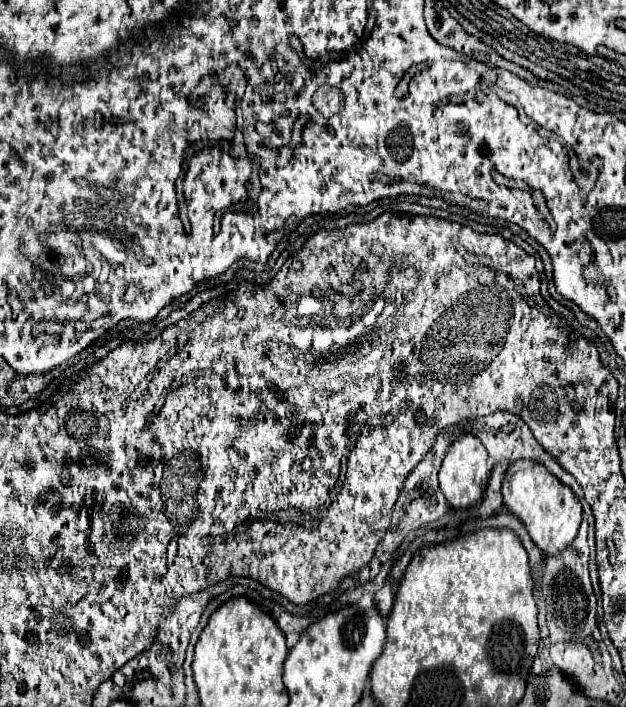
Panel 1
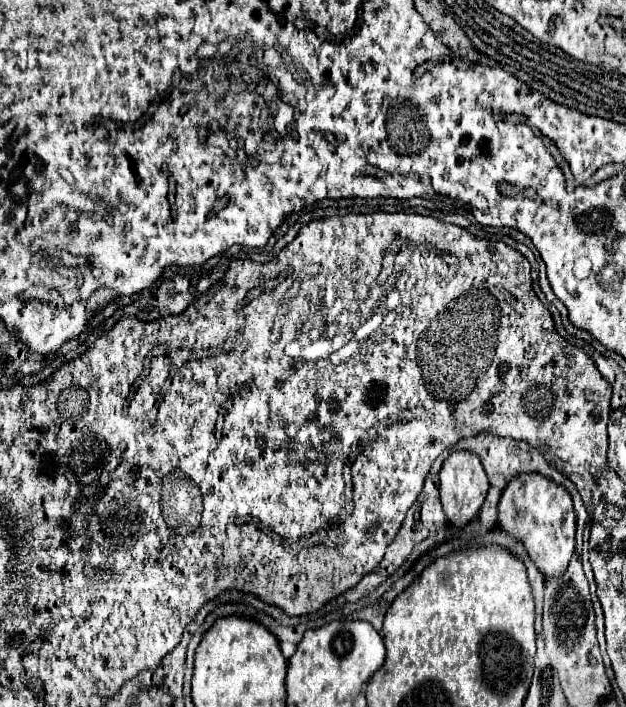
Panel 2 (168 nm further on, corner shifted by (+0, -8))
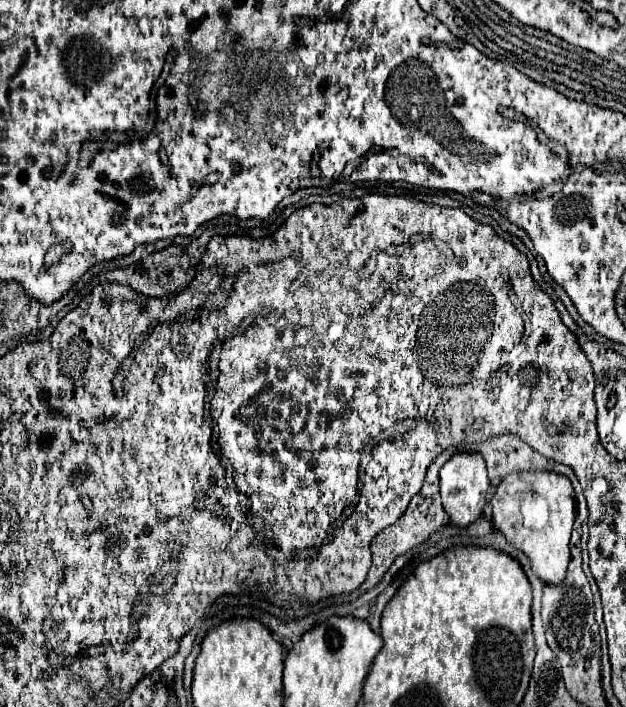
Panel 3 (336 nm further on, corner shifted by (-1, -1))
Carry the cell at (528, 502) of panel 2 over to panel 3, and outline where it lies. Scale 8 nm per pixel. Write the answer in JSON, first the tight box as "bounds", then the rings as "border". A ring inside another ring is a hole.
{"bounds":[492,471,576,585],"border":[[[520,471],[502,479],[492,495],[492,523],[516,549],[524,551],[532,561],[532,571],[548,585],[558,585],[566,577],[566,567],[570,563],[570,535],[576,519],[574,489],[568,477],[552,471]]]}

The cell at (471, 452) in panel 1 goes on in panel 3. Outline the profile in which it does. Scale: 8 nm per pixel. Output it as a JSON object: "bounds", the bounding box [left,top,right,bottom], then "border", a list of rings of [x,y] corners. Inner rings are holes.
{"bounds":[440,453,488,527],"border":[[[456,453],[446,465],[440,469],[440,493],[442,493],[442,505],[448,513],[450,521],[458,527],[468,527],[474,523],[486,505],[488,497],[488,477],[486,477],[486,463],[480,453]]]}

